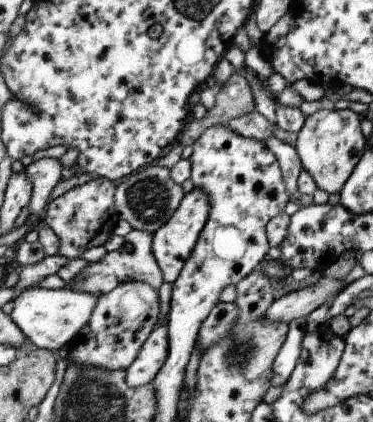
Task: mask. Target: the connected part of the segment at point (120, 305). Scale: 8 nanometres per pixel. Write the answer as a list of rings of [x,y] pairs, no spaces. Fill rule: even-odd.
[[[127,282],[108,294],[99,295],[95,313],[88,326],[65,348],[63,356],[72,358],[80,366],[124,370],[130,368],[140,356],[143,346],[155,332],[156,324],[162,324],[158,290],[144,282]]]

